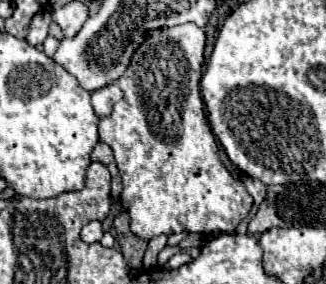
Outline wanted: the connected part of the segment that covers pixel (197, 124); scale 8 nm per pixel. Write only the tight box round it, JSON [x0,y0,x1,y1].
[99,23,253,241]

